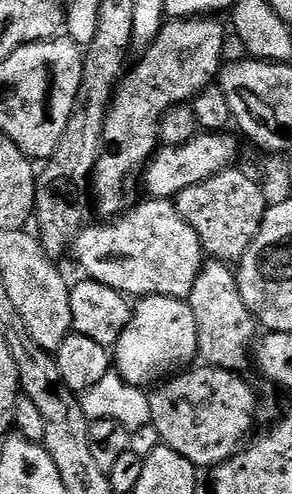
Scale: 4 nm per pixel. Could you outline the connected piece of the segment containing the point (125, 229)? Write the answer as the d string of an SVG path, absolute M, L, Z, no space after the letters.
M148 198L146 202L114 221L104 222L104 227L84 226L74 236L73 255L75 251L75 259L83 266L82 274L86 278L109 285L124 296L168 295L174 299L187 299L205 262L203 246L199 244L197 233L193 233L189 224L179 216L174 202L152 198Z

